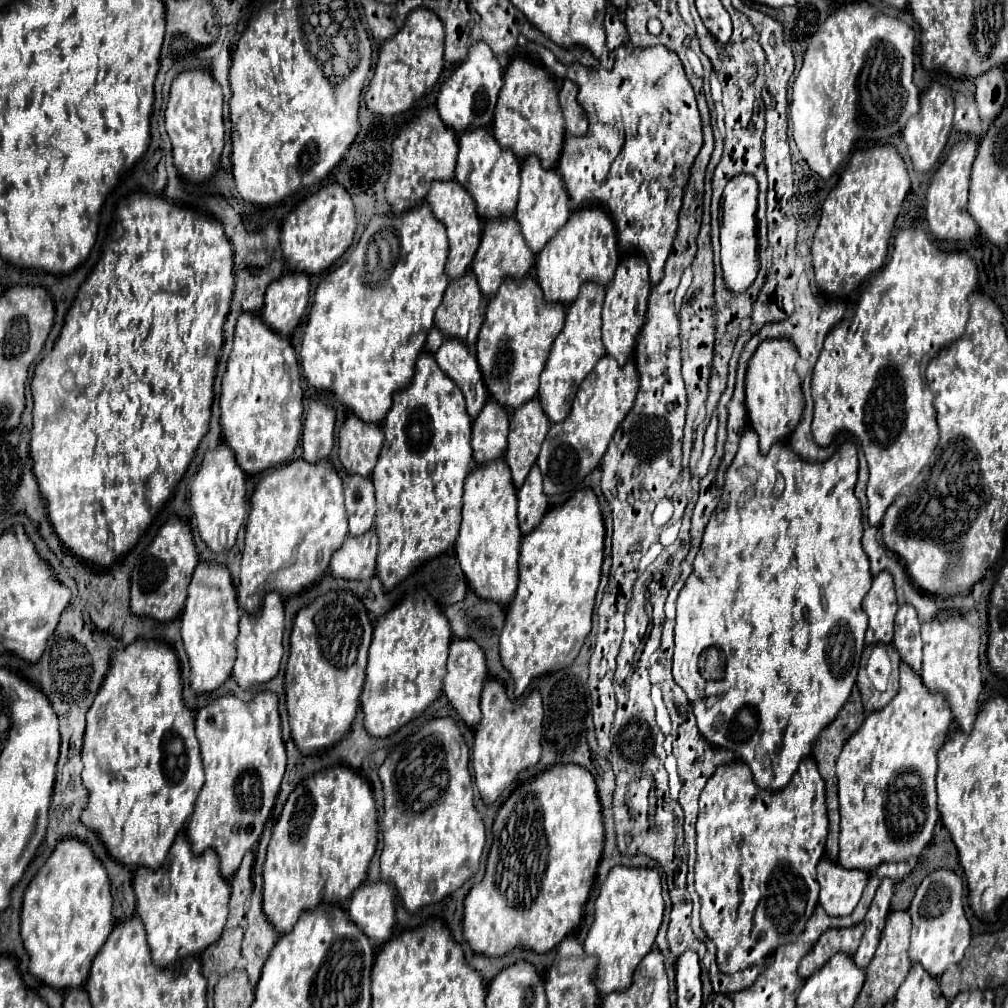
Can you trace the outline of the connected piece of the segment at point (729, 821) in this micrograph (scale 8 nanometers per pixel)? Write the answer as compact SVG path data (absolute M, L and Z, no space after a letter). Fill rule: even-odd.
M811 757L801 761L789 785L779 791L759 789L743 761L715 769L699 799L695 889L701 897L701 927L717 947L721 973L737 973L763 963L779 943L789 943L803 931L817 905L819 883L815 867L825 855L827 825L825 781Z

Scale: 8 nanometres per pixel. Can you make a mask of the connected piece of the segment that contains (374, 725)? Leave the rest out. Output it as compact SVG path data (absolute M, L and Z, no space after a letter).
M423 587L415 589L397 607L377 617L377 623L373 629L373 641L369 647L367 679L361 693L361 709L365 713L365 729L369 731L369 735L387 737L395 733L401 725L421 715L439 697L443 677L445 677L447 649L449 649L451 639L453 639L453 633L451 633L451 625L445 613L439 609L435 599Z

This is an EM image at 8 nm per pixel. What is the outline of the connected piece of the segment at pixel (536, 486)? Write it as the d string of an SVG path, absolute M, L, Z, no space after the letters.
M537 465L531 467L523 487L517 491L517 499L519 499L519 527L523 535L527 535L541 523L543 515L549 509L549 499L543 493L543 475Z

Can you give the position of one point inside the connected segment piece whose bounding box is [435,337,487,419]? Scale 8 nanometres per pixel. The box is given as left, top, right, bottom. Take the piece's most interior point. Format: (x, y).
(454, 357)

